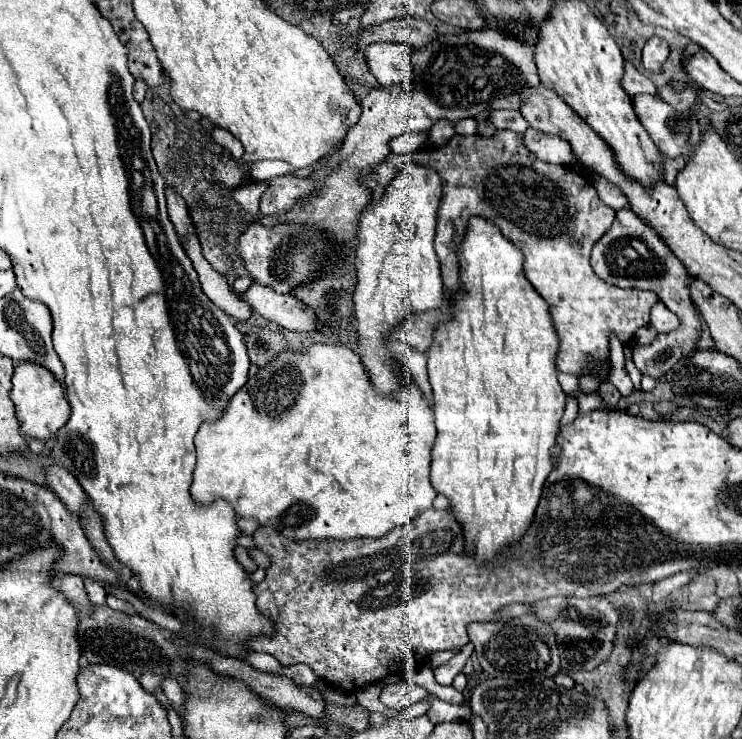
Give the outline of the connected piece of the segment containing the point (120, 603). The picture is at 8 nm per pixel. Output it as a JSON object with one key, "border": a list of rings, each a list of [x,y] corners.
{"border":[[[108,596],[108,598],[106,598],[106,604],[108,604],[112,610],[118,610],[118,612],[136,614],[136,608],[134,608],[130,602],[126,602],[126,600],[120,600],[120,598],[116,598],[116,596]]]}

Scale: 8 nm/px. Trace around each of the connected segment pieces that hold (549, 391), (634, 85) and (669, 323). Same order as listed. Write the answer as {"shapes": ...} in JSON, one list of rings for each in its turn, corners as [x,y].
{"shapes":[[[[472,216],[468,220],[468,228],[464,234],[464,240],[458,244],[458,260],[460,260],[460,290],[456,292],[454,298],[450,300],[450,314],[452,318],[448,322],[438,322],[434,328],[432,344],[428,350],[428,376],[430,376],[430,386],[434,394],[434,416],[436,416],[436,440],[432,446],[432,484],[436,492],[444,494],[450,498],[450,510],[454,510],[456,520],[462,524],[468,540],[468,552],[476,554],[480,562],[486,562],[488,558],[494,558],[500,550],[504,550],[510,542],[518,540],[522,536],[522,530],[530,526],[532,514],[536,512],[542,486],[552,470],[552,456],[550,450],[556,444],[556,434],[560,428],[560,418],[564,414],[566,406],[566,394],[558,382],[558,368],[556,368],[556,352],[560,346],[556,328],[552,324],[550,316],[550,306],[546,300],[536,292],[536,288],[528,282],[524,274],[524,254],[508,242],[500,234],[500,228],[482,216]]],[[[626,62],[626,74],[622,78],[622,86],[630,96],[636,96],[636,94],[652,94],[652,96],[656,96],[658,94],[654,82],[650,82],[650,78],[644,76],[642,72],[638,72],[630,62]]],[[[656,302],[656,304],[652,306],[650,316],[652,316],[650,324],[652,324],[658,332],[670,332],[672,328],[678,326],[678,318],[676,318],[662,302]]]]}

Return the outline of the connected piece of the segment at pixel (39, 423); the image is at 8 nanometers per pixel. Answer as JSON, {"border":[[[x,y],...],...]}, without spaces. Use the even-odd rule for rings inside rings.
{"border":[[[20,362],[20,366],[16,366],[16,370],[14,370],[12,384],[14,384],[14,388],[10,392],[10,400],[16,406],[16,416],[20,420],[22,432],[26,436],[40,438],[40,440],[52,438],[56,434],[56,430],[60,426],[64,426],[70,416],[70,404],[66,400],[64,388],[56,380],[56,376],[40,364]]]}

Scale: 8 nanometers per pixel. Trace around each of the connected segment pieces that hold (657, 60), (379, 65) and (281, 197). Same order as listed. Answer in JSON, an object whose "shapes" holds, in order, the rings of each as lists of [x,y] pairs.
{"shapes":[[[[652,36],[646,44],[644,44],[644,50],[642,50],[642,64],[648,72],[660,72],[664,60],[668,58],[668,42],[664,38],[658,38],[658,36]]],[[[374,42],[364,48],[368,70],[378,78],[382,86],[402,84],[412,78],[410,48],[396,42]]],[[[280,176],[270,180],[268,190],[260,198],[260,208],[264,216],[280,214],[288,210],[298,198],[304,198],[312,192],[310,178],[296,178],[296,176]]]]}

